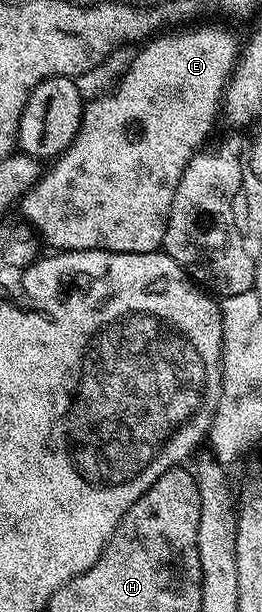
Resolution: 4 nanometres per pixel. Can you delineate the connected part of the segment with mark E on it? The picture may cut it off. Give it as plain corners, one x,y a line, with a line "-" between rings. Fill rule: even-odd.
199,25
190,27
175,27
170,31
160,32
152,36
142,46
143,49
131,61
131,66
123,73
119,86
112,93
103,93
86,102
83,107
83,122
73,139
73,143
61,156
54,158
51,165
46,166
45,172
36,181
35,186
19,200
17,213
19,212
24,222
37,234
38,240
44,246
52,245
55,251
70,251
73,249
100,249
110,253
153,253
163,244
163,236
169,223
169,215
173,207
173,199
177,195
177,187
183,178
185,167
191,162
191,158
204,148
207,136
215,125
215,116
220,116
221,106
227,92
227,85
231,81
231,74
239,63
241,56
241,41
230,33
223,25

